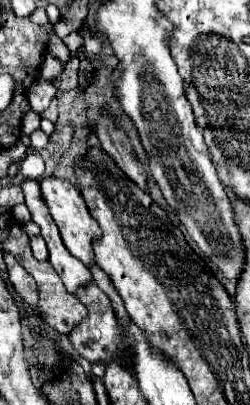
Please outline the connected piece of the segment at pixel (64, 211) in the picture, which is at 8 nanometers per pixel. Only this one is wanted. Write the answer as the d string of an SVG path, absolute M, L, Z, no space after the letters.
M43 178L41 180L41 194L49 206L49 212L55 220L55 224L59 226L59 232L61 232L61 238L63 238L63 244L65 248L77 256L77 260L81 260L87 268L91 268L95 264L93 260L93 240L97 240L97 236L101 236L101 228L99 224L89 216L89 210L83 202L83 196L81 192L71 186L69 182L61 180L61 178Z

